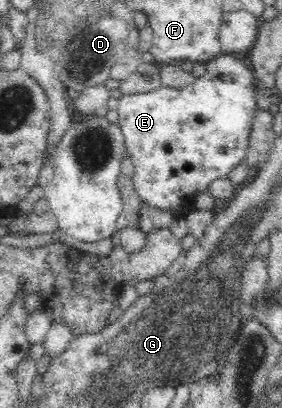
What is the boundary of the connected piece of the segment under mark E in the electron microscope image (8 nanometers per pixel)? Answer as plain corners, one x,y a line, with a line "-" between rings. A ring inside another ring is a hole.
221,53
205,63
207,70
205,74
197,78
192,84
189,84
189,86
185,86
181,89
172,88
171,86
162,86
150,92
124,95
118,100
118,108
116,110
119,113
118,126
122,129
121,132
125,140
126,152
131,158
131,161
133,161
134,175
132,181
134,189
137,191
139,198
151,208
159,208
166,212
172,212
183,206
191,205
191,196
203,194
203,192
208,190
209,184
211,184
213,180
227,178
233,168
246,161
246,153
248,152
250,142
249,132
252,130
253,120
258,110
256,88
259,89
260,86
252,70
247,67
247,64
245,64
241,58
237,58
233,53

